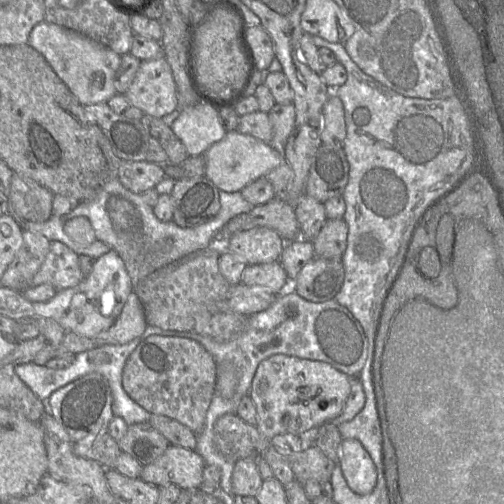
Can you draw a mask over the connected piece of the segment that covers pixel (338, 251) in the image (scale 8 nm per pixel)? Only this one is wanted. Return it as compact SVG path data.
M344 218L328 219L312 241L315 255L327 259L342 259L348 238L348 224Z

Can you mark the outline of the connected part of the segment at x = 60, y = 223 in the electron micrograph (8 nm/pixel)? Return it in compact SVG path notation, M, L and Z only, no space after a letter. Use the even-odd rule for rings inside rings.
M116 178L107 183L94 200L80 203L70 213L63 216L52 216L44 223L23 222L21 227L23 230L42 234L50 242L59 241L71 250L74 248L76 251L82 252L82 249L86 249L86 245L81 245L73 241L66 234L65 226L74 218L86 217L92 224L97 240L105 243L110 249L115 250L124 261L135 291L136 286L154 271L176 262L189 254L211 247L214 239L220 235L222 229L231 219L249 212L254 207L242 196L241 192L226 192L220 190L219 196L221 208L212 221L197 227L180 227L173 221L160 221L155 216L153 207L144 202L141 194L135 194L126 189L119 179ZM113 195L121 196L135 206L142 220L141 231L138 229L138 232L123 233L113 227L107 211L107 202Z

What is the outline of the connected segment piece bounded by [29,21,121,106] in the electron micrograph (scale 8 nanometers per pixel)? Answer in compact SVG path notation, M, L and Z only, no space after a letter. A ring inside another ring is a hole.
M47 21L32 29L29 45L43 55L83 106L107 102L117 93L115 74L121 64L121 55L110 48L79 32Z

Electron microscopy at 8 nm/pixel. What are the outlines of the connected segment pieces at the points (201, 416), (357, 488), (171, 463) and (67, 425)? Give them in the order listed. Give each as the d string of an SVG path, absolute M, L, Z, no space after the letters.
M152 335L141 341L128 357L122 385L128 396L151 415L169 417L199 434L215 394L217 370L213 357L197 341Z
M358 440L342 441L338 466L353 492L359 495L372 493L377 483L377 469L371 456Z
M170 445L158 459L143 466L140 478L156 487L174 484L181 490L199 489L205 467L194 450Z
M98 373L87 374L54 391L46 401L48 412L74 443L90 440L107 431L113 419L112 393L107 380Z

